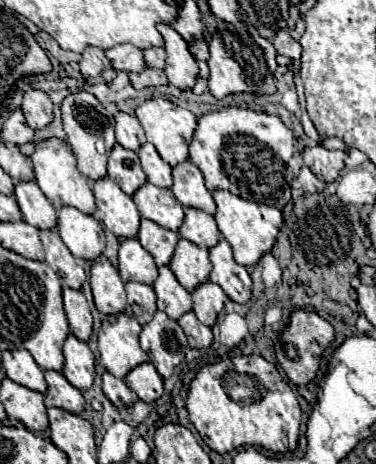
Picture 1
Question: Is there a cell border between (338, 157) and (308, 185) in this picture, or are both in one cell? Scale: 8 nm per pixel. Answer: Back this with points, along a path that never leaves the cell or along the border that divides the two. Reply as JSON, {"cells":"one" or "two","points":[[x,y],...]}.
{"cells":"two","points":[[305,166],[309,167],[309,169],[311,169],[311,171],[318,178],[321,178],[323,181],[325,181],[327,185]]}

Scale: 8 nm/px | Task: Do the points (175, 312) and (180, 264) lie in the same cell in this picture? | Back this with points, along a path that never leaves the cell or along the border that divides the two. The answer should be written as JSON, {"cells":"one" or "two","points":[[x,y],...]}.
{"cells":"two","points":[[169,266],[175,277],[177,277],[177,281],[187,291],[191,292]]}

